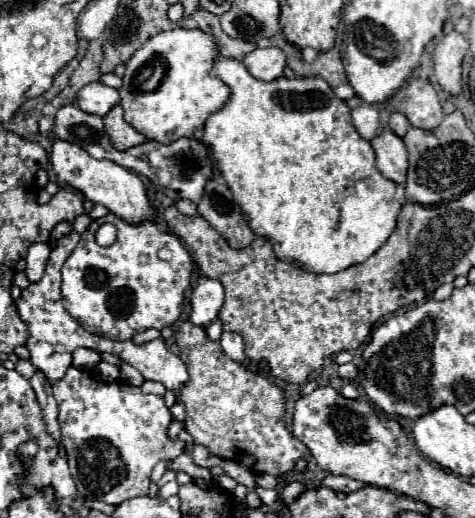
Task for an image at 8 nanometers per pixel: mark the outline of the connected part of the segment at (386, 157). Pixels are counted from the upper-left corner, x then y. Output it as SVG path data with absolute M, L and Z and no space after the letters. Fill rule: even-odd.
M384 130L370 144L376 152L376 168L382 172L382 176L394 184L404 184L408 170L408 152L402 138L390 130Z

